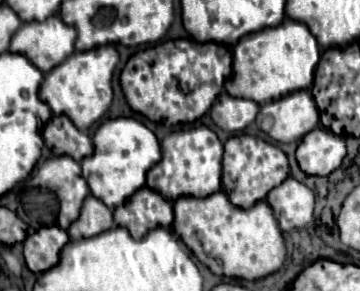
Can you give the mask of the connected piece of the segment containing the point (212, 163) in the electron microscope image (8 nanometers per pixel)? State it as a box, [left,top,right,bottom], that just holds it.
[146,126,222,200]

